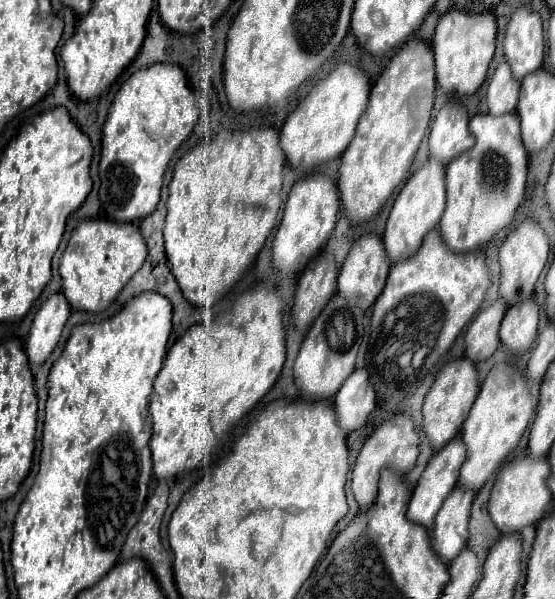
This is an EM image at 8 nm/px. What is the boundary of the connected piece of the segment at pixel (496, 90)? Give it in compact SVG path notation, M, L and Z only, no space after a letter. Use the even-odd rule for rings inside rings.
M501 62L489 82L487 88L487 106L489 112L493 116L501 116L507 112L515 112L517 106L517 98L519 98L519 86L521 82L517 82L513 78L513 72L509 68L507 62Z

